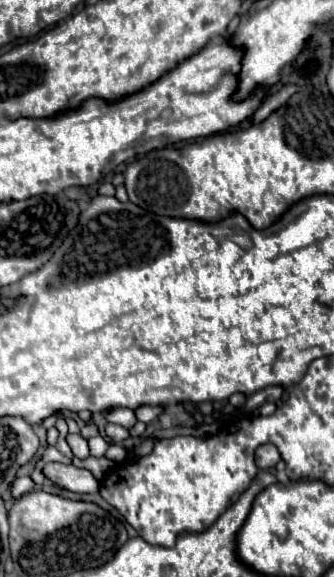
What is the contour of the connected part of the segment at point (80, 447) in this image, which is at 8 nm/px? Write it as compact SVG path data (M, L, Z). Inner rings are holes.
M69 433L67 435L67 443L69 443L69 447L71 447L71 451L73 451L73 455L75 457L81 457L81 459L87 459L89 457L89 447L87 447L87 441L79 435L79 433Z

